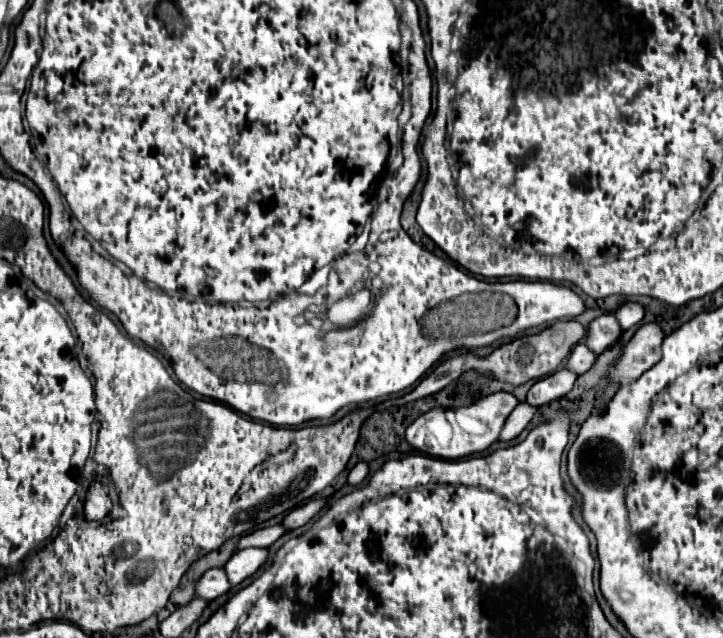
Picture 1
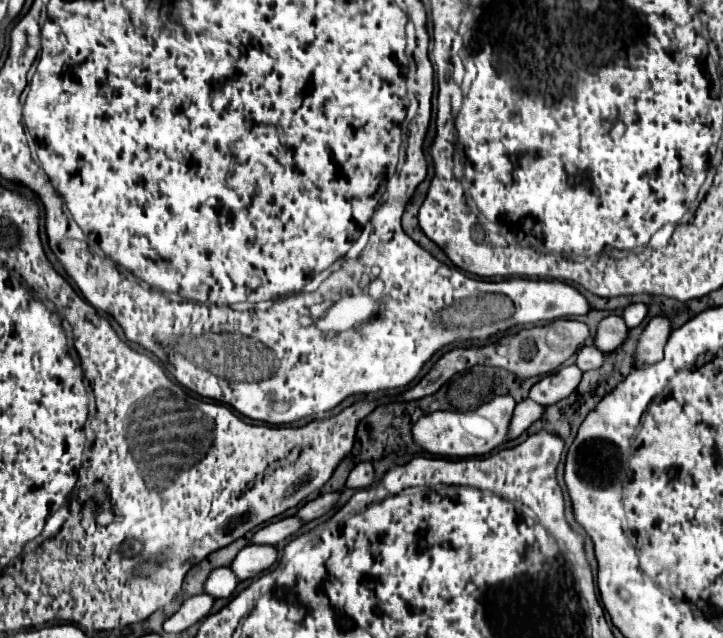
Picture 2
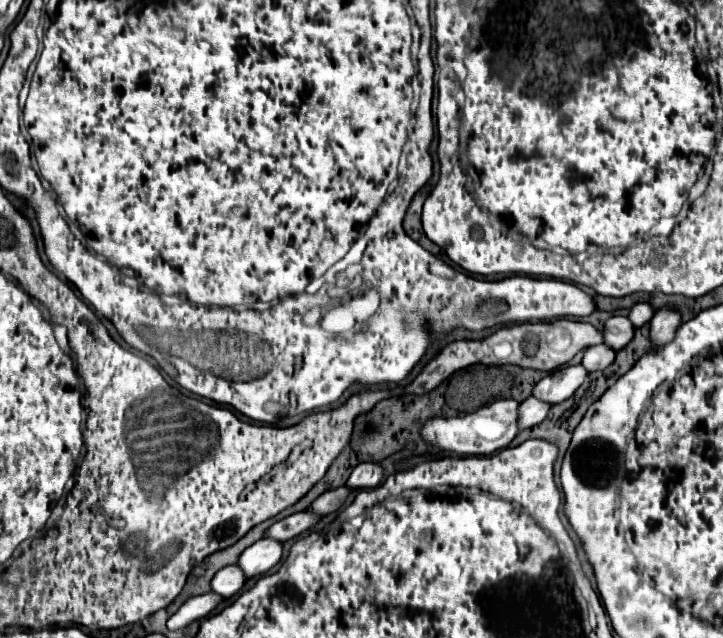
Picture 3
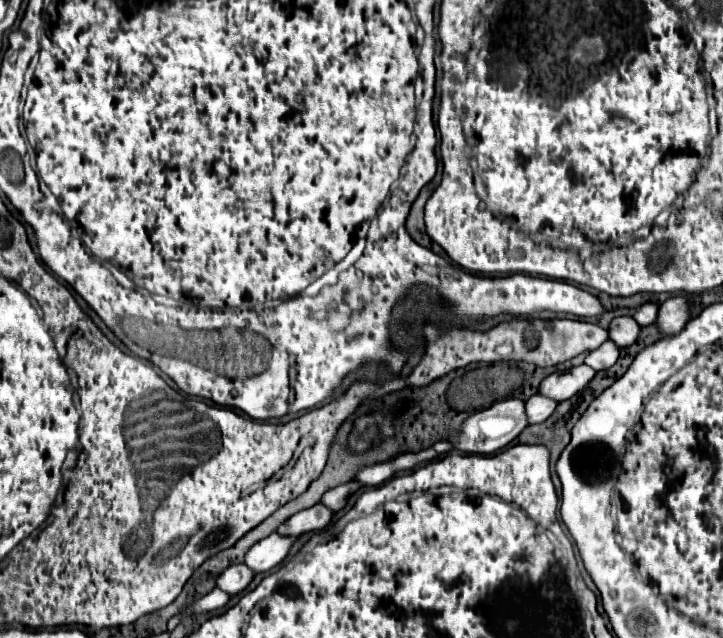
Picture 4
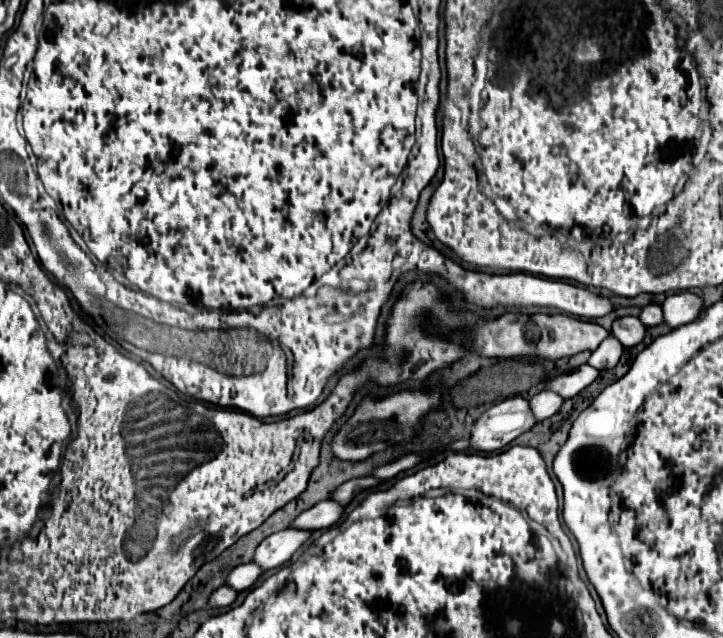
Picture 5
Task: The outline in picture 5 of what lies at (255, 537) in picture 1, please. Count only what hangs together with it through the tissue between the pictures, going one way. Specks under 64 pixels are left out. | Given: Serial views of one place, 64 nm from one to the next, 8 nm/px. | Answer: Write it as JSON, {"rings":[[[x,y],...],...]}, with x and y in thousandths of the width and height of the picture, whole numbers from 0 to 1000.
{"rings":[[[448,784],[437,790],[437,796],[429,796],[426,803],[418,803],[404,824],[407,828],[420,828],[420,831],[451,831],[462,824],[476,806],[476,793],[462,787],[462,784]]]}

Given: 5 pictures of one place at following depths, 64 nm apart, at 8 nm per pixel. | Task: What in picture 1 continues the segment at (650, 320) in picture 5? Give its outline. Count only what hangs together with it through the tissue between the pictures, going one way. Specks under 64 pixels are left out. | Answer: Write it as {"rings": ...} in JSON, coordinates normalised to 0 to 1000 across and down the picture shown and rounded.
{"rings":[[[866,473],[863,480],[858,480],[858,483],[849,489],[849,495],[855,498],[858,511],[860,511],[863,517],[869,517],[869,514],[874,514],[877,508],[882,508],[882,505],[891,498],[891,483],[888,483],[888,476]]]}

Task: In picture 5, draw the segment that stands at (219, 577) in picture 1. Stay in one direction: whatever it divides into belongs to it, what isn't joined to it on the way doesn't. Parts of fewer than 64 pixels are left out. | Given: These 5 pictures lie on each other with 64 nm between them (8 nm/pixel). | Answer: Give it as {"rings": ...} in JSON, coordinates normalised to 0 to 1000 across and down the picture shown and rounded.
{"rings":[[[354,881],[332,884],[332,887],[326,887],[326,890],[318,897],[318,903],[315,903],[315,918],[326,922],[329,928],[332,928],[332,925],[340,925],[340,922],[346,922],[346,918],[360,906],[362,897],[365,897],[365,893],[362,893]]]}

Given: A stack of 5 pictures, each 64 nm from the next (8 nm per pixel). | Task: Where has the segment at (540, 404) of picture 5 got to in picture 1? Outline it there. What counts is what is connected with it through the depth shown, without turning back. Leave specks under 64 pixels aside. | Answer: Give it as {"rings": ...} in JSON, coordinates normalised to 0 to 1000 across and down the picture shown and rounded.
{"rings":[[[719,630],[719,633],[711,639],[711,646],[703,652],[703,658],[700,658],[697,671],[694,671],[692,690],[697,690],[697,693],[711,690],[711,687],[730,668],[730,661],[739,655],[741,643],[744,643],[744,639],[741,639],[741,636],[733,636],[730,630]]]}

